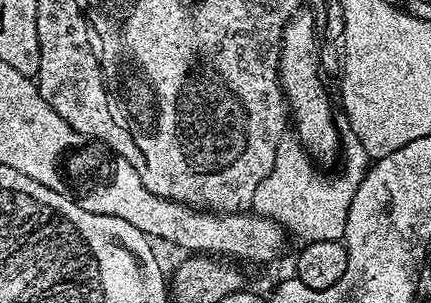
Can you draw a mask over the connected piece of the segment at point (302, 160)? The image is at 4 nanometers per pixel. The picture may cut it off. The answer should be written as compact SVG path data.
M345 117L339 118L337 125L341 154L350 155L350 163L343 165L339 175L330 175L325 179L314 168L315 160L297 135L287 133L280 137L280 145L276 145L276 165L272 165L272 173L268 173L268 177L260 181L260 189L256 189L257 214L279 223L302 245L341 240L345 236L348 205L352 205L352 197L356 197L356 189L360 189L360 181L366 176L368 156L364 145L360 145L360 137L356 137Z

